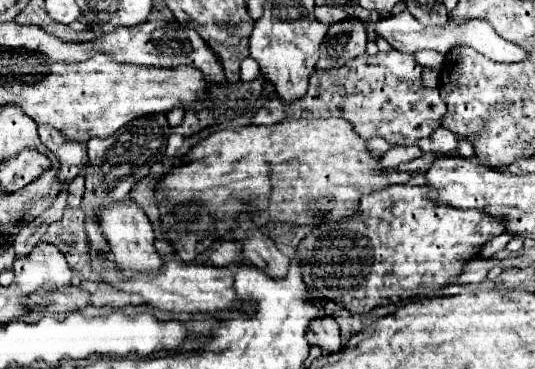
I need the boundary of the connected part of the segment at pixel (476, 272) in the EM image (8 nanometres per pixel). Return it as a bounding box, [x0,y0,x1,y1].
[458,259,494,283]

